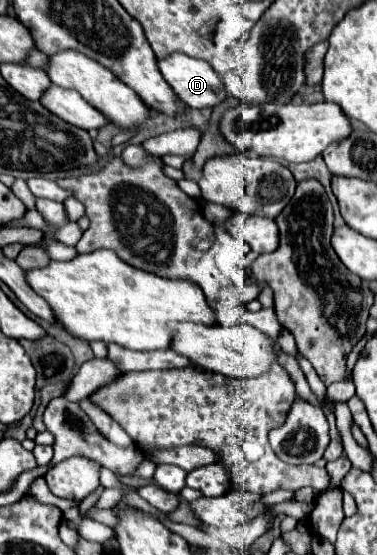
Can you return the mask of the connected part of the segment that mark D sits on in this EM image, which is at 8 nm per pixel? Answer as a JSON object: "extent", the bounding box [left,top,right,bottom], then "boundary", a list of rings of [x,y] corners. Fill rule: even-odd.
{"extent":[157,51,227,108],"boundary":[[[177,51],[159,59],[157,67],[177,99],[189,108],[213,108],[227,97],[221,77],[207,61],[193,59]]]}

